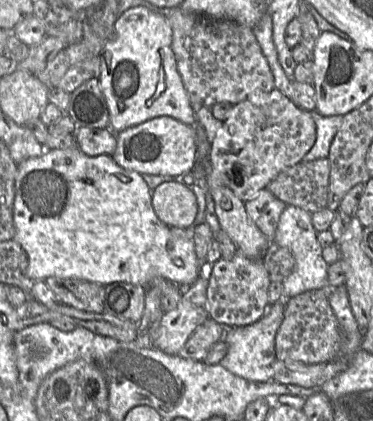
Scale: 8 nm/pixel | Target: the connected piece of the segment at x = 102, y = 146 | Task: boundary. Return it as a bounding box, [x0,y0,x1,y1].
[74,127,117,156]

